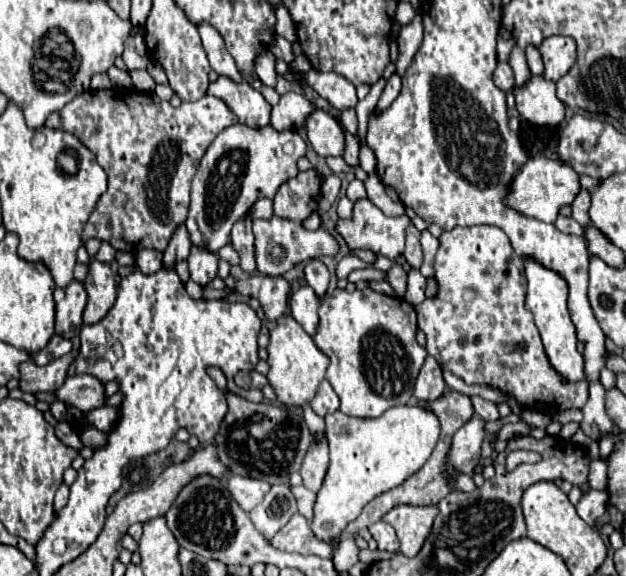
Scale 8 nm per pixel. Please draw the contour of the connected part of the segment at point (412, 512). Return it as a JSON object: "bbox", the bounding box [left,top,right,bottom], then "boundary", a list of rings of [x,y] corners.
{"bbox":[383,505,439,557],"boundary":[[[395,505],[383,517],[383,521],[393,525],[393,529],[397,531],[403,555],[415,557],[421,551],[431,531],[433,519],[437,517],[437,511],[439,509],[435,505]]]}

